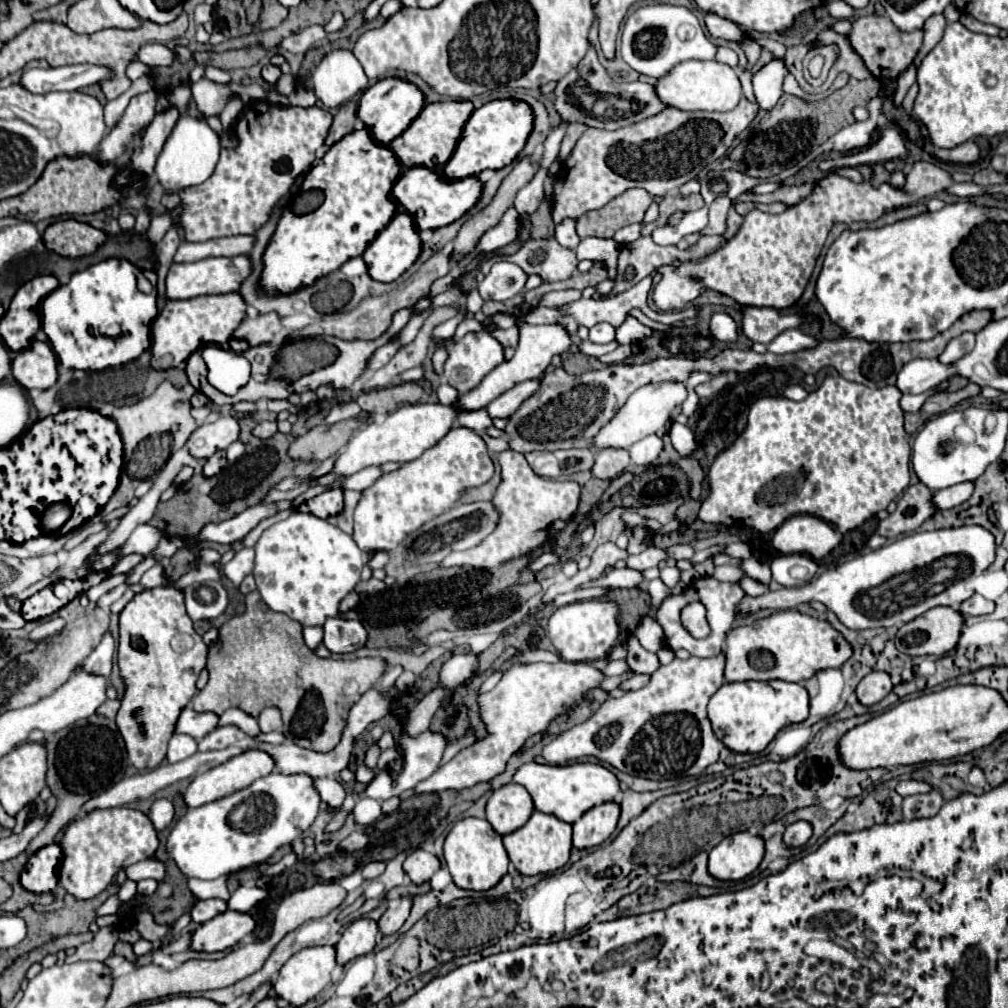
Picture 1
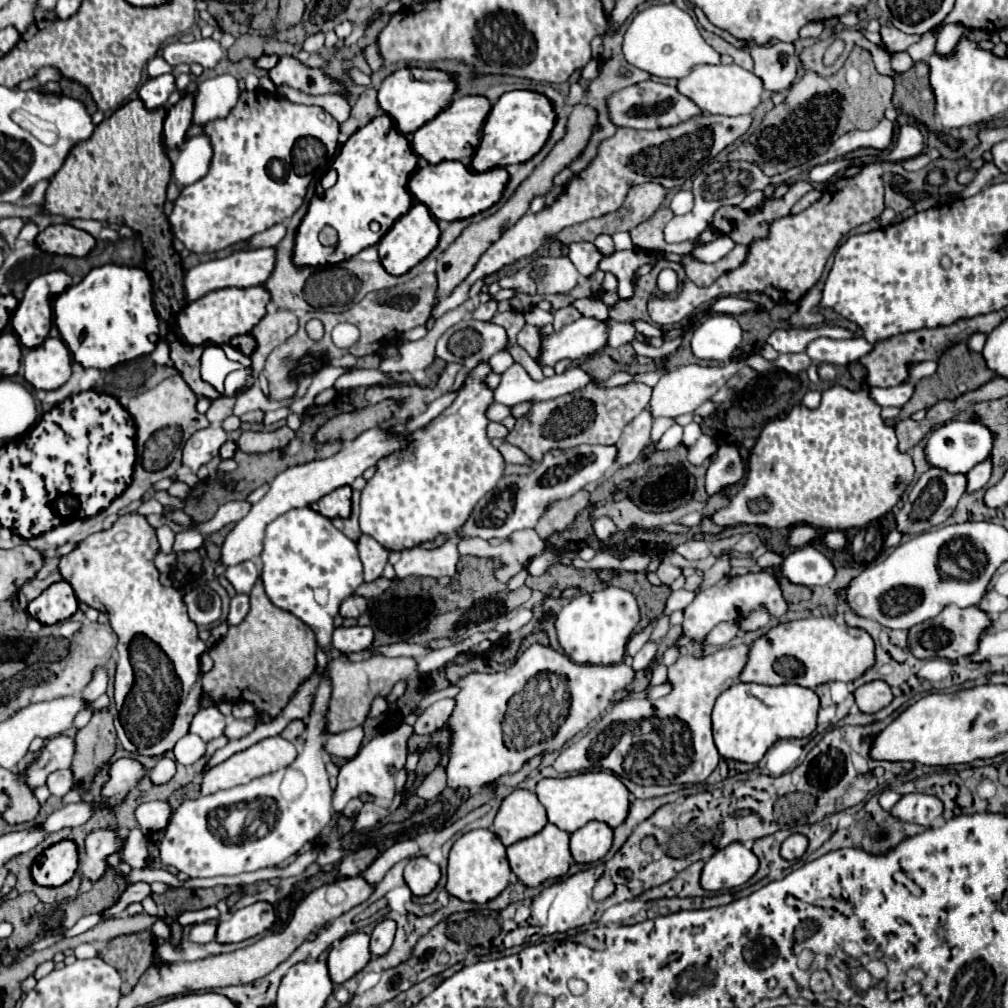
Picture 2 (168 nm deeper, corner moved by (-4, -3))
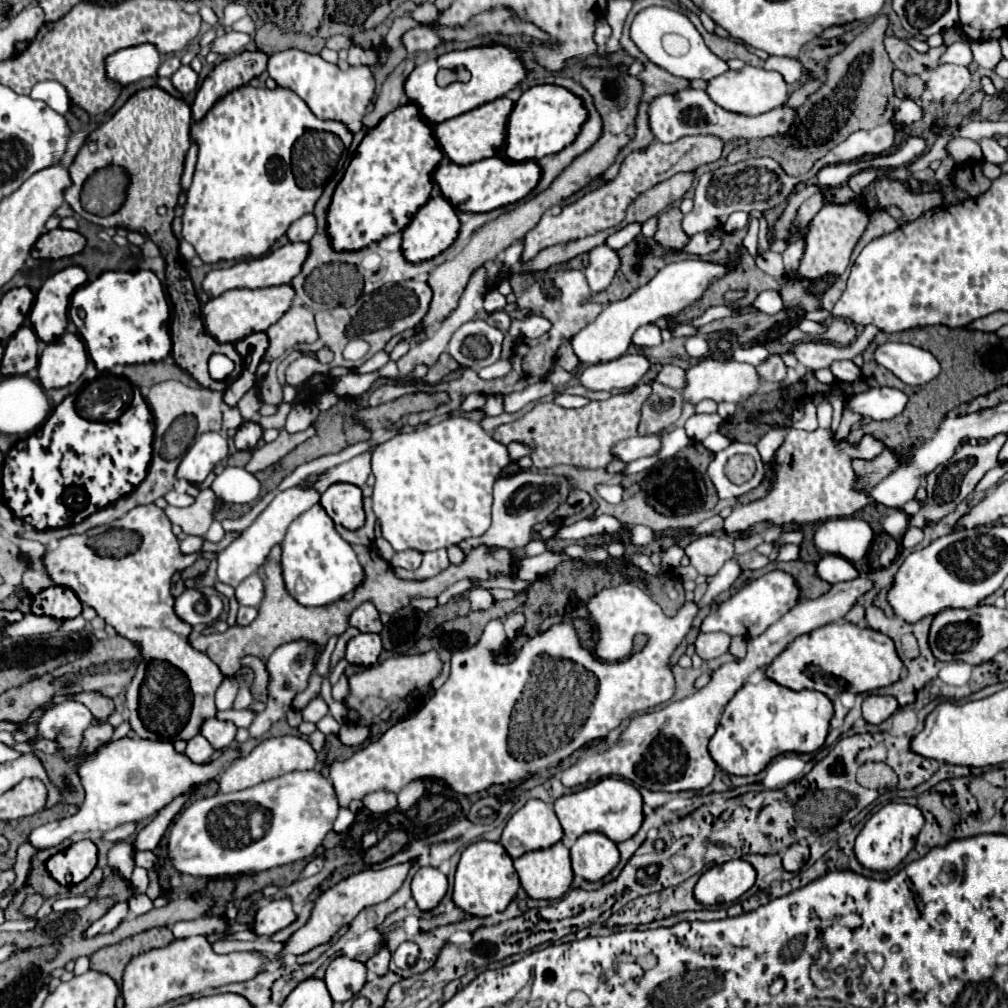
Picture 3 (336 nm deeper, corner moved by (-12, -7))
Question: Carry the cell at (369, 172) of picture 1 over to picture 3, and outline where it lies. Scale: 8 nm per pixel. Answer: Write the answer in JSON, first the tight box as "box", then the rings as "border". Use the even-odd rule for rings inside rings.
{"box":[328,102,444,250],"border":[[[410,102],[410,104],[396,108],[388,116],[384,116],[380,120],[380,124],[374,126],[364,136],[364,140],[360,142],[360,146],[356,150],[356,156],[352,158],[344,178],[340,180],[340,184],[334,192],[334,198],[332,198],[332,204],[328,210],[328,236],[332,240],[334,250],[366,248],[372,242],[382,240],[386,234],[404,230],[412,222],[418,208],[428,202],[430,192],[434,188],[432,174],[434,174],[436,166],[440,164],[440,160],[444,158],[444,152],[440,150],[432,130],[434,128],[428,126],[428,122],[424,122],[424,118],[420,118],[420,108],[412,106],[412,102]]]}

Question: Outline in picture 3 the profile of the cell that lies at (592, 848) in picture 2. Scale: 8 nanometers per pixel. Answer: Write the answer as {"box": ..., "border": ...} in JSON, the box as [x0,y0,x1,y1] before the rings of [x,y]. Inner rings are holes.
{"box":[570,832,620,882],"border":[[[588,832],[572,844],[570,858],[574,876],[580,876],[588,882],[598,882],[616,868],[620,852],[616,844],[604,834]]]}

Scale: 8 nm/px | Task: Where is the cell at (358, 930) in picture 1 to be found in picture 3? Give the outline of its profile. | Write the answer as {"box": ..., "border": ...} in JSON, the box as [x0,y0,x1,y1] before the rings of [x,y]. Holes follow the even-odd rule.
{"box":[324,956,366,1002],"border":[[[338,956],[330,962],[324,984],[334,1002],[352,1000],[366,982],[366,966],[362,962]]]}

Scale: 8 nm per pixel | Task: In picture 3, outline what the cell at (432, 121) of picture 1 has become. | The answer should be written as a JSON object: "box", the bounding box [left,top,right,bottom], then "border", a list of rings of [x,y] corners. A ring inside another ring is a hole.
{"box":[434,98,514,164],"border":[[[498,98],[488,104],[482,104],[470,112],[464,112],[460,116],[454,116],[450,120],[444,120],[442,124],[436,126],[434,134],[438,138],[440,148],[444,154],[454,162],[454,164],[472,164],[490,156],[498,156],[504,150],[504,138],[506,138],[506,124],[508,124],[508,114],[512,112],[514,102],[510,98]]]}

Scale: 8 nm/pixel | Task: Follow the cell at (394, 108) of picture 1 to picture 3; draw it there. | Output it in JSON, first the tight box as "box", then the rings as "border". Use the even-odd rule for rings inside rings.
{"box":[406,44,528,124],"border":[[[488,44],[488,46],[476,46],[476,48],[466,48],[466,50],[452,50],[442,54],[440,58],[426,60],[424,64],[416,66],[412,74],[406,80],[406,96],[410,102],[420,106],[422,116],[430,124],[440,124],[448,118],[460,116],[468,110],[474,110],[486,102],[492,102],[496,98],[506,96],[510,90],[518,88],[518,84],[528,76],[528,70],[524,68],[522,52],[512,50],[504,44]],[[456,66],[466,66],[472,74],[470,82],[452,82],[448,86],[438,86],[436,74],[440,68],[456,68]]]}

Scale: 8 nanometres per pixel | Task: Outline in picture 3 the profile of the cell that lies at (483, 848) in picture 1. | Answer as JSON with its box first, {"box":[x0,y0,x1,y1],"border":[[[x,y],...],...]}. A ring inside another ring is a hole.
{"box":[454,840,520,916],"border":[[[480,840],[470,844],[458,862],[456,880],[454,880],[454,904],[462,908],[470,916],[490,916],[494,912],[502,912],[520,888],[518,874],[512,866],[512,858],[504,850],[502,844]]]}

